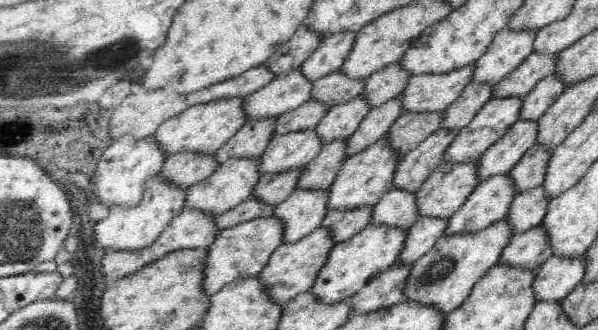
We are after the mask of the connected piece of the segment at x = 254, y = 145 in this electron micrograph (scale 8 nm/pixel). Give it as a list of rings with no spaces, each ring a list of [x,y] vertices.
[[[277,116],[251,120],[213,153],[217,163],[239,156],[260,156],[273,138]]]

